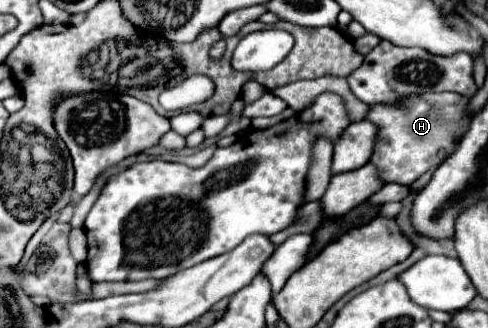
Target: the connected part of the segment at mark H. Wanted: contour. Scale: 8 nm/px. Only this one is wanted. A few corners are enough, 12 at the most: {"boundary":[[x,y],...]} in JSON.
{"boundary":[[426,93],[372,105],[370,163],[412,185],[454,153],[468,99]]}

